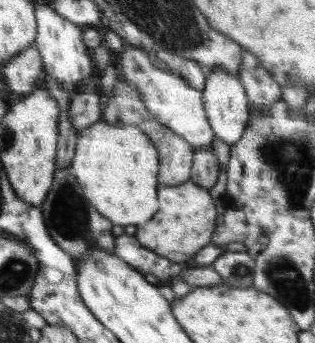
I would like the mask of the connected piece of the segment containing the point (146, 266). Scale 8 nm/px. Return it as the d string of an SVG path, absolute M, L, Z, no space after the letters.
M124 233L116 236L114 252L122 258L122 261L142 273L147 273L161 284L169 277L175 277L184 272L182 265L170 261L163 255L156 255L151 249L144 249L134 235Z

